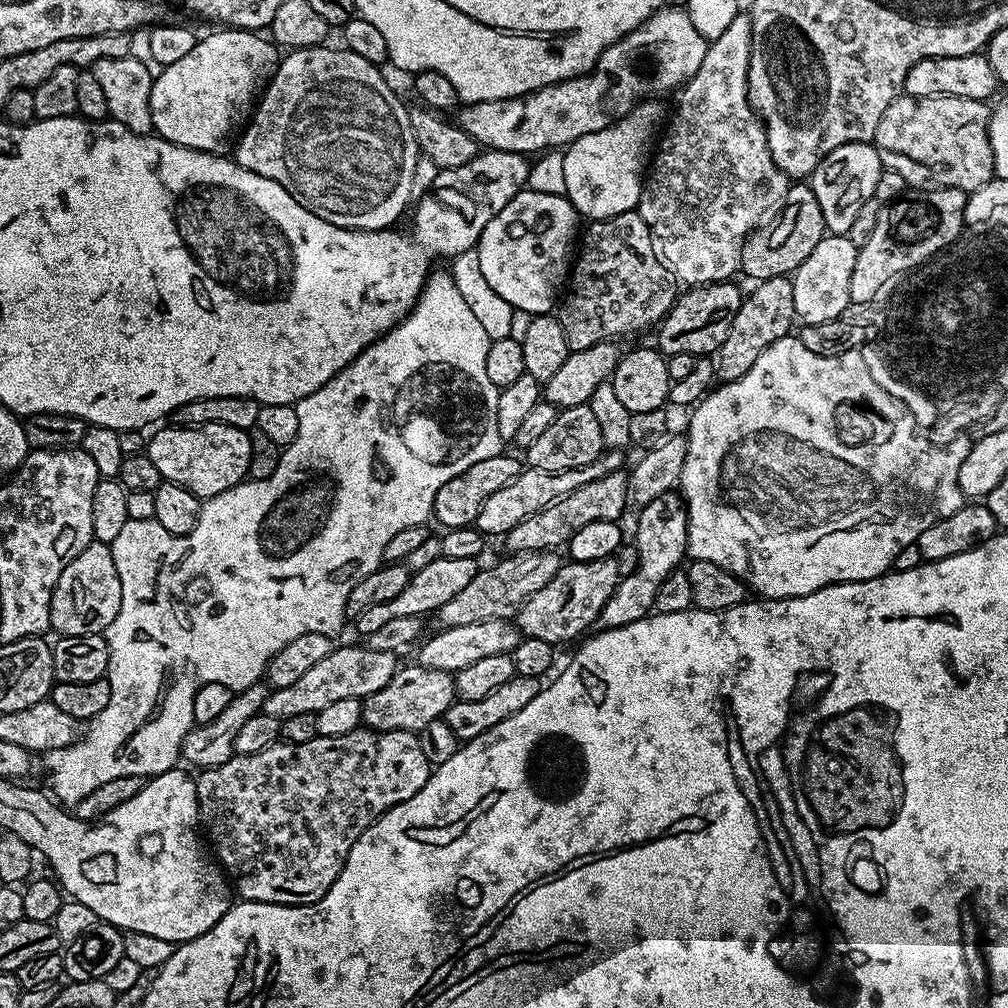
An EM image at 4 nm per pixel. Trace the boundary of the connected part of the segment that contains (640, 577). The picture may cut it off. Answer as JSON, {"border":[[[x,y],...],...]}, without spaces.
{"border":[[[667,494],[654,498],[650,503],[643,505],[639,511],[640,517],[636,520],[636,552],[640,555],[640,561],[637,562],[636,569],[629,576],[628,573],[621,575],[614,594],[610,594],[606,606],[602,606],[599,623],[604,628],[630,626],[630,622],[638,622],[649,615],[656,607],[658,586],[662,584],[671,572],[675,572],[681,567],[680,559],[685,559],[686,556],[688,546],[688,513],[679,495]]]}

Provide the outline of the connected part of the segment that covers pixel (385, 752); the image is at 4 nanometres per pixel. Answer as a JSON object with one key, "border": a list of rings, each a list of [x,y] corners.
{"border":[[[361,726],[350,734],[342,734],[342,738],[326,738],[316,735],[310,742],[302,742],[301,744],[277,742],[258,754],[235,755],[222,766],[203,769],[195,777],[195,781],[196,797],[200,807],[200,823],[210,844],[210,839],[212,839],[213,845],[211,844],[211,847],[214,849],[215,859],[219,861],[225,873],[230,877],[235,895],[240,900],[257,900],[263,904],[313,904],[325,896],[330,890],[330,886],[334,886],[334,882],[350,854],[350,846],[354,846],[354,842],[358,842],[360,835],[379,816],[389,812],[394,806],[414,798],[414,794],[418,794],[418,790],[422,790],[422,786],[426,786],[429,775],[430,765],[426,754],[422,754],[420,737],[417,733],[403,732],[402,730],[375,732],[373,728]]]}

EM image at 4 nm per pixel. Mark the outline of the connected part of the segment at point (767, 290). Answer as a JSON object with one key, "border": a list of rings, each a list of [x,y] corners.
{"border":[[[775,276],[769,280],[759,281],[752,293],[745,295],[740,301],[738,314],[734,314],[734,322],[730,322],[730,334],[726,334],[726,342],[722,342],[720,351],[715,357],[715,379],[720,382],[742,378],[758,362],[758,354],[766,350],[774,342],[793,331],[792,324],[796,320],[794,310],[794,290],[788,276]]]}

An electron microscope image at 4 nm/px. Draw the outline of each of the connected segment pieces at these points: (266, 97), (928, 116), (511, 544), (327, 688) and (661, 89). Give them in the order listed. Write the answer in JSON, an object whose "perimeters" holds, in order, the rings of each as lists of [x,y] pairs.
{"perimeters":[[[[343,46],[328,47],[298,48],[289,51],[281,59],[280,65],[276,67],[276,73],[268,81],[268,87],[259,97],[246,127],[239,133],[238,139],[235,141],[234,159],[238,166],[242,166],[254,174],[262,174],[262,178],[270,178],[274,182],[278,182],[278,186],[285,188],[296,201],[311,208],[314,214],[318,214],[318,218],[322,218],[326,222],[334,222],[334,226],[357,228],[363,232],[376,232],[379,228],[392,228],[395,225],[395,220],[403,214],[408,199],[413,199],[412,180],[418,176],[418,149],[414,130],[410,126],[408,117],[409,105],[403,104],[396,97],[395,90],[384,81],[384,76],[380,73],[383,71],[377,65],[366,62],[366,58],[348,51]]],[[[902,94],[882,114],[875,145],[885,169],[902,174],[908,186],[916,190],[957,188],[969,194],[993,179],[992,151],[988,137],[990,108],[985,101],[961,96],[909,96]]],[[[623,471],[611,472],[602,478],[594,478],[594,482],[586,482],[586,486],[578,486],[578,490],[538,510],[538,514],[526,518],[526,522],[518,522],[518,526],[503,537],[502,544],[512,554],[556,550],[559,544],[560,547],[567,545],[568,539],[582,530],[582,526],[590,526],[590,522],[619,521],[627,504],[630,504],[629,477]]],[[[366,646],[360,648],[333,647],[332,652],[315,666],[298,682],[290,686],[273,688],[268,693],[263,711],[280,721],[294,718],[294,714],[310,714],[320,712],[325,706],[338,702],[342,698],[363,698],[374,694],[374,690],[382,690],[390,678],[394,678],[398,667],[397,653],[386,650],[370,650]]],[[[683,7],[661,8],[644,25],[611,44],[600,56],[595,68],[584,73],[583,76],[572,76],[557,84],[527,92],[524,96],[464,104],[455,113],[454,120],[484,150],[521,154],[529,154],[528,152],[540,154],[545,150],[560,150],[582,138],[582,134],[594,134],[598,130],[606,130],[606,126],[630,114],[630,110],[634,110],[636,104],[649,98],[664,98],[667,92],[675,93],[683,88],[698,70],[698,66],[702,66],[702,58],[706,58],[708,45],[709,41],[694,28]]]]}

